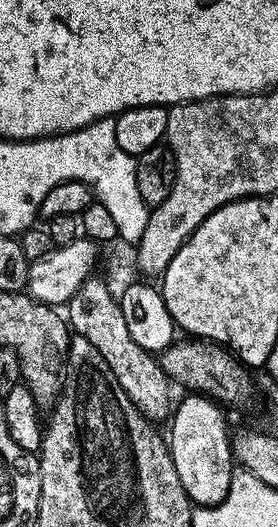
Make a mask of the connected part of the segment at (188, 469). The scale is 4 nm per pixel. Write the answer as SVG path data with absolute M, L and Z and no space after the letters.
M199 393L185 394L185 399L175 404L170 415L172 423L172 439L170 438L170 450L174 469L178 469L178 477L182 481L182 489L187 493L193 504L202 507L213 507L221 503L227 497L230 489L231 475L234 470L234 456L230 442L230 431L228 435L228 423L224 420L221 404L207 395Z

